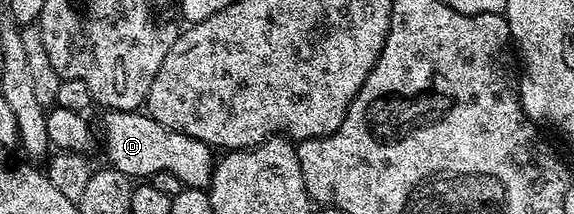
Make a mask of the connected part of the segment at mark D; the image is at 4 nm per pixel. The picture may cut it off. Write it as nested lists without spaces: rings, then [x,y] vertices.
[[[106,110],[103,113],[102,118],[102,134],[100,130],[100,142],[106,145],[106,158],[111,167],[113,169],[119,170],[120,172],[124,172],[128,175],[132,180],[149,180],[156,172],[172,172],[172,176],[176,176],[182,181],[183,187],[186,188],[206,188],[210,185],[210,177],[214,174],[214,164],[216,161],[216,154],[211,147],[204,145],[200,140],[196,140],[192,136],[184,136],[180,132],[176,132],[175,130],[169,130],[168,128],[164,128],[164,124],[160,124],[155,118],[150,117],[149,114],[145,112],[139,112],[138,110]]]

